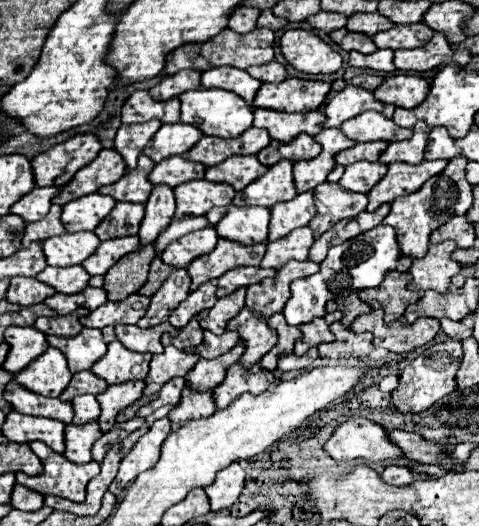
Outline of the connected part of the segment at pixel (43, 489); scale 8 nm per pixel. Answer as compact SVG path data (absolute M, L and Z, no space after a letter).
M31 442L29 446L43 462L43 472L39 476L17 474L17 482L43 496L53 494L73 502L83 502L87 482L99 474L99 462L91 460L87 464L73 464L63 454L53 452L47 444Z

